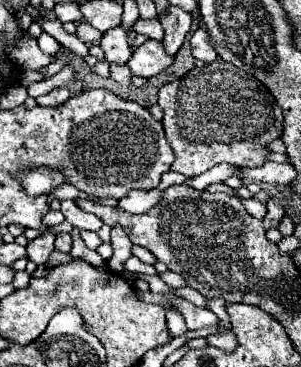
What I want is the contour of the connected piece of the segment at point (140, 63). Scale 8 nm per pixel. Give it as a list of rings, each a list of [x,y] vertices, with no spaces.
[[[148,39],[146,43],[142,43],[132,53],[132,59],[128,61],[128,67],[130,67],[132,75],[152,77],[152,75],[158,75],[160,71],[164,71],[166,67],[170,67],[172,63],[174,63],[174,57],[166,53],[164,45],[160,41]]]

